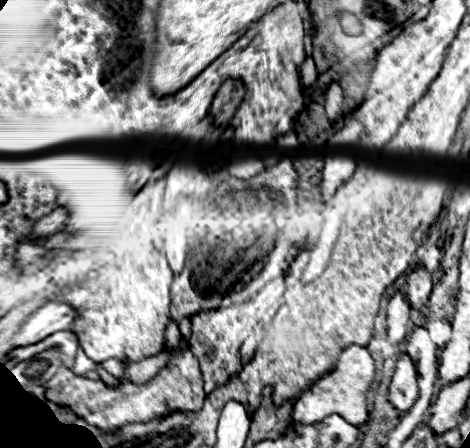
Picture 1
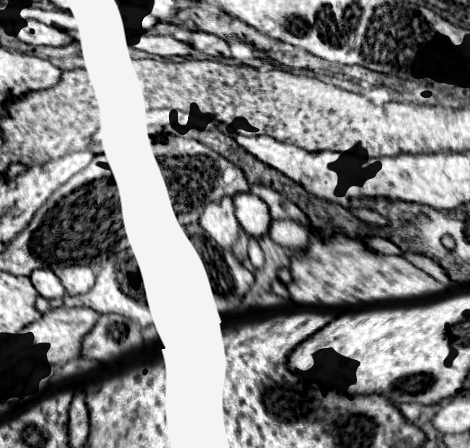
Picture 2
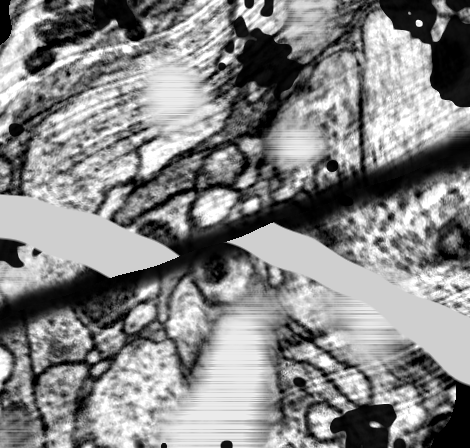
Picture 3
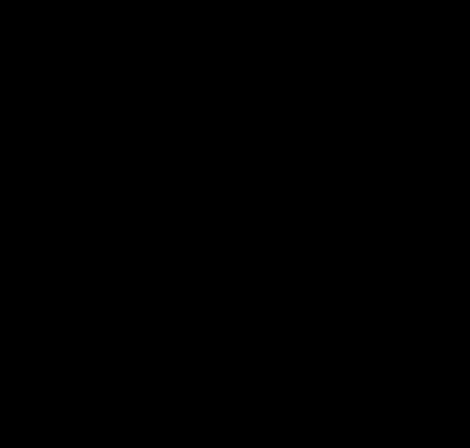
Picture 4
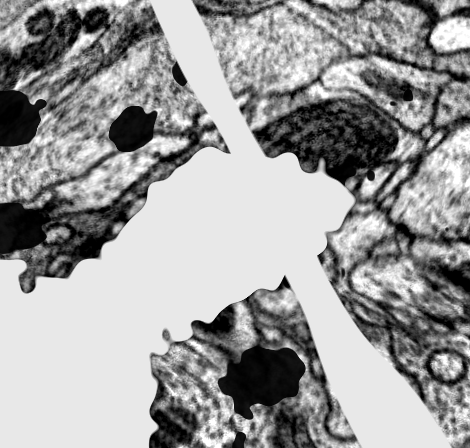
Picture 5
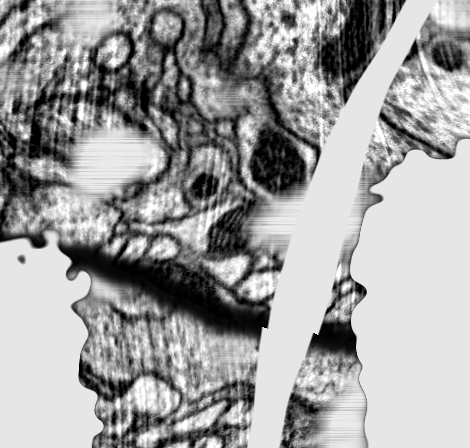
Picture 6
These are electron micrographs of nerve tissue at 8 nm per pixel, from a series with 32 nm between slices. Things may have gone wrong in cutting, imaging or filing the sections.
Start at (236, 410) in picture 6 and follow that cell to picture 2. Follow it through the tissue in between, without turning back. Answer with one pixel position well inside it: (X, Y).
(211, 44)

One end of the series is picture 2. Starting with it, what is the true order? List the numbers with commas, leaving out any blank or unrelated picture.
2, 1, 3, 5, 6

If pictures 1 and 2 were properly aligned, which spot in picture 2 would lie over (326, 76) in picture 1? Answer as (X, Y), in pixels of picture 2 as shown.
(391, 232)

